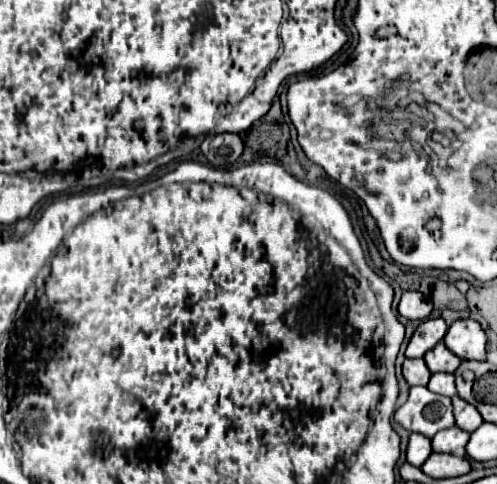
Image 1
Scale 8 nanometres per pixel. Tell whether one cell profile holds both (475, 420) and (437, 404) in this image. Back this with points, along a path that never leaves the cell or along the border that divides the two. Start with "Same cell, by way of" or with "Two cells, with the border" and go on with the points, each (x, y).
Two cells, with the border (451, 398), (455, 426)

